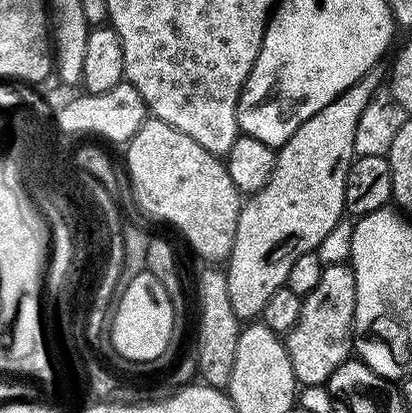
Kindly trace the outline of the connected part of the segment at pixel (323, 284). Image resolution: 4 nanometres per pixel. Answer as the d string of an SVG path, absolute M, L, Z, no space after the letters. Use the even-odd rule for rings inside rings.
M351 263L325 264L322 270L322 279L310 294L304 297L302 314L286 337L290 366L294 366L297 385L327 385L330 374L338 370L353 355L354 352L354 325L356 323L356 279Z

